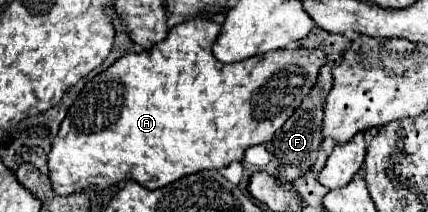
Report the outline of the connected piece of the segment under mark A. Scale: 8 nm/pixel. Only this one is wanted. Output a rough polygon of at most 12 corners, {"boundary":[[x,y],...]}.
{"boundary":[[172,26],[96,74],[54,192],[220,170],[270,142],[326,54],[222,64]]}

